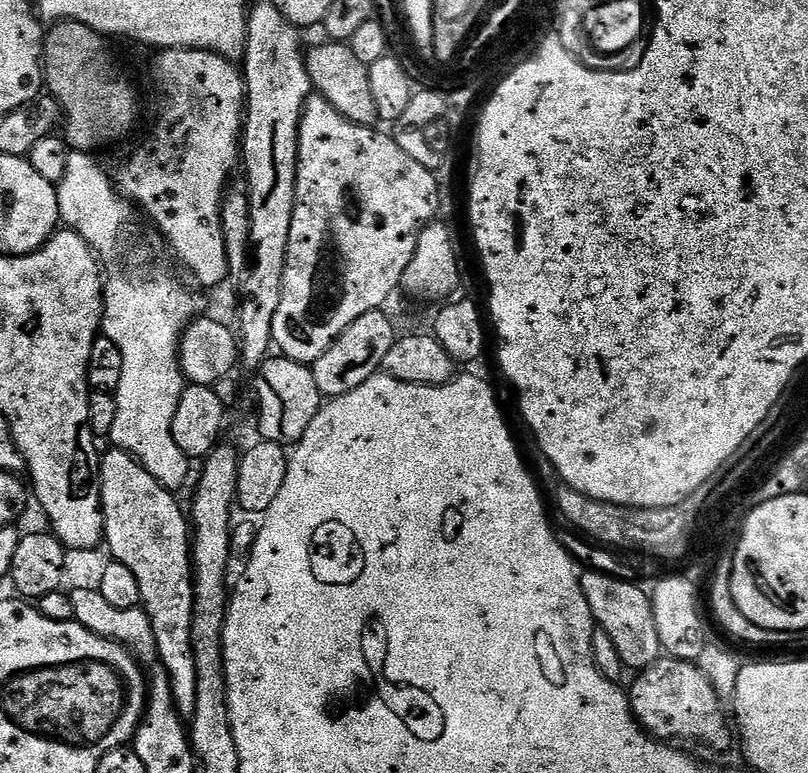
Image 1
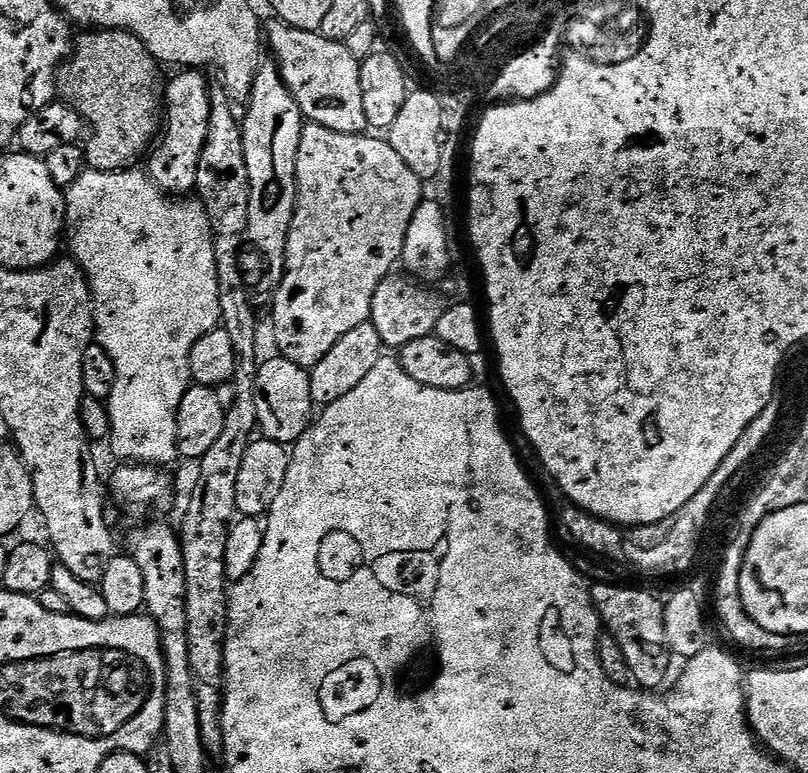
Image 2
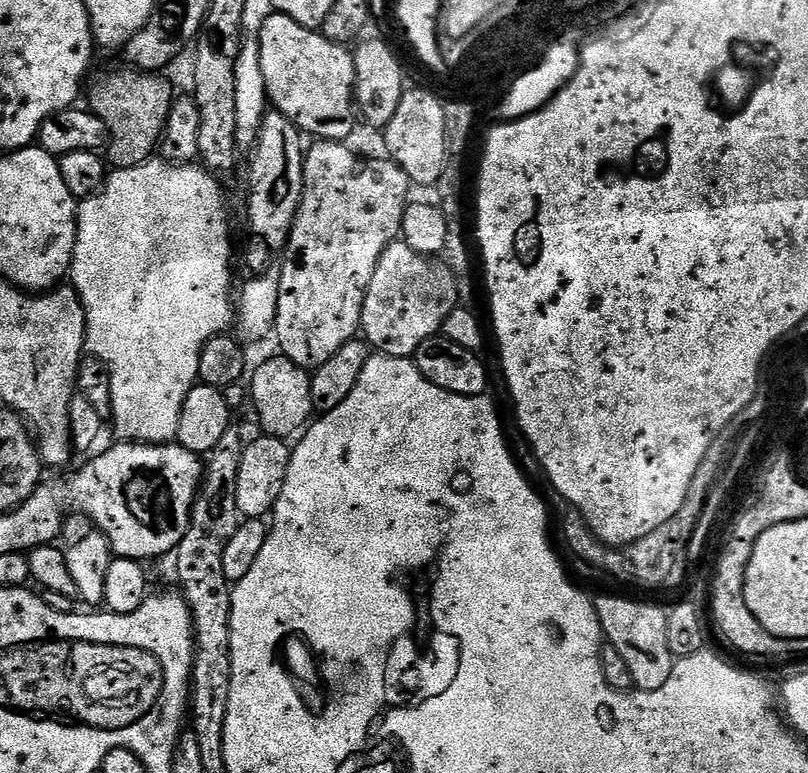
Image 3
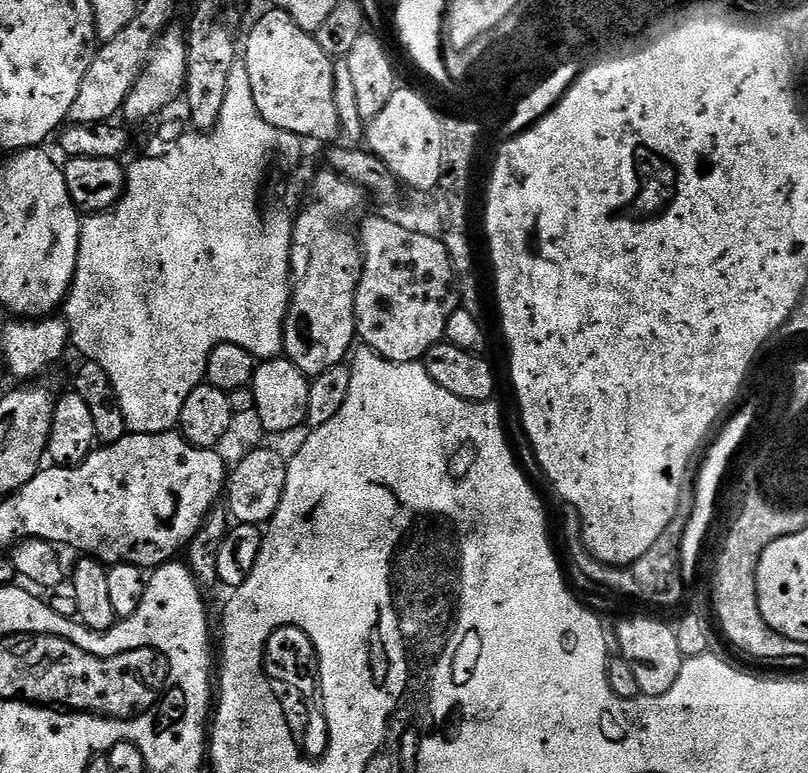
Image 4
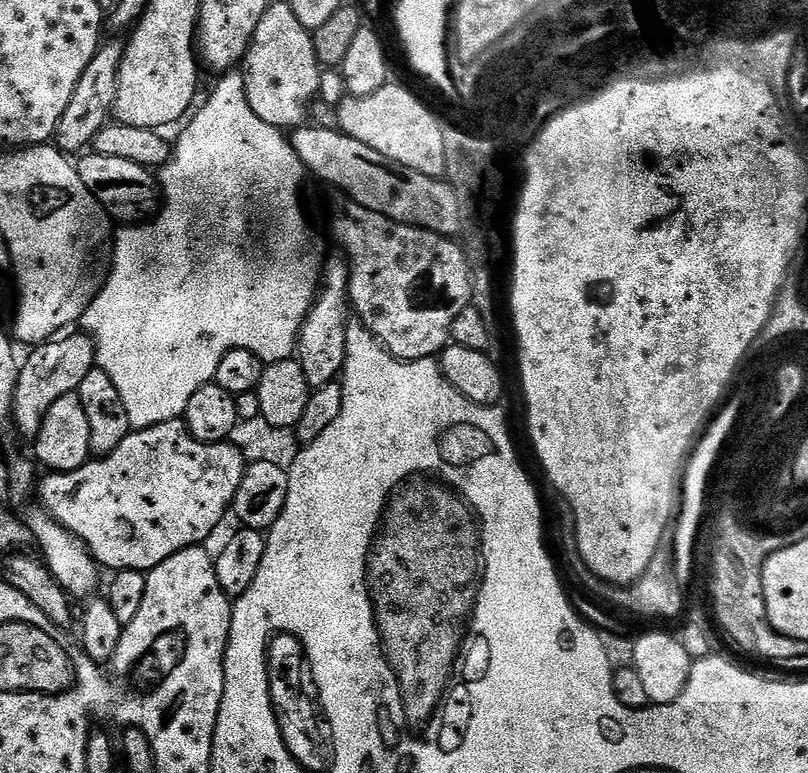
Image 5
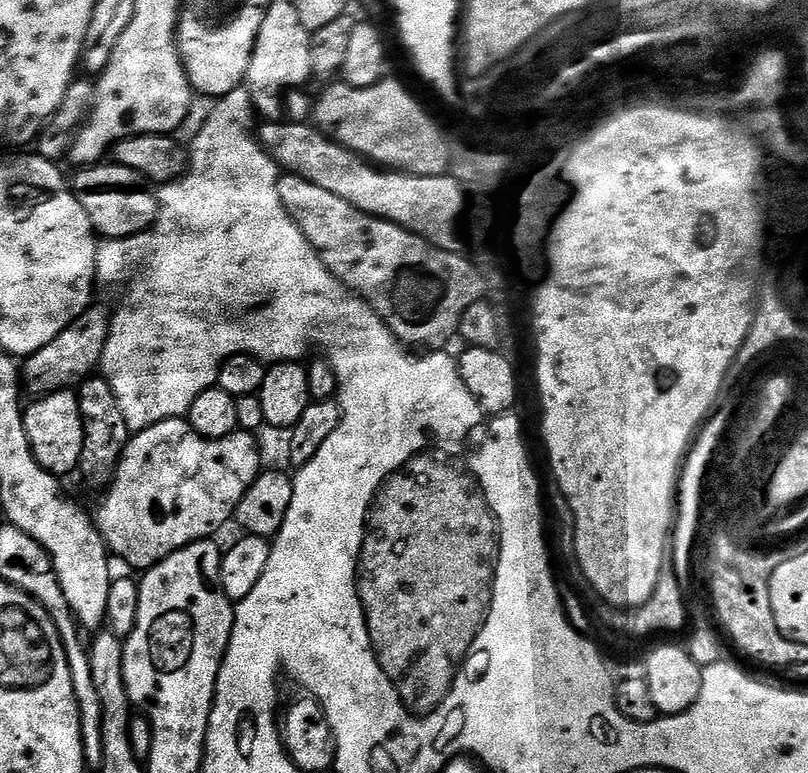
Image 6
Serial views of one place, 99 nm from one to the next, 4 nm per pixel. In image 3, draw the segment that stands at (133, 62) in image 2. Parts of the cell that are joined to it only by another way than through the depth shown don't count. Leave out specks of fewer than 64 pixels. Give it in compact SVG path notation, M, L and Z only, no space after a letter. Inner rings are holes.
M129 68L130 70L110 70L102 72L98 80L90 86L90 92L86 94L90 100L89 109L96 116L102 118L108 128L109 142L106 146L106 155L109 165L113 169L132 169L142 165L155 155L155 148L159 147L163 139L165 127L168 125L170 110L176 101L173 86L162 76L161 73Z

